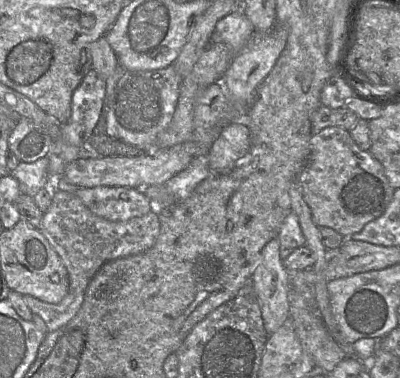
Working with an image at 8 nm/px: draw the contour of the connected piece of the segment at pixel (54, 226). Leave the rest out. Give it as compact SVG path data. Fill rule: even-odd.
M55 187L51 205L43 215L39 230L67 269L69 291L58 304L50 304L30 295L23 295L23 298L32 313L40 316L52 332L66 325L77 314L90 281L105 263L141 254L155 244L160 232L159 211L151 210L141 217L113 222L92 213L74 191Z

